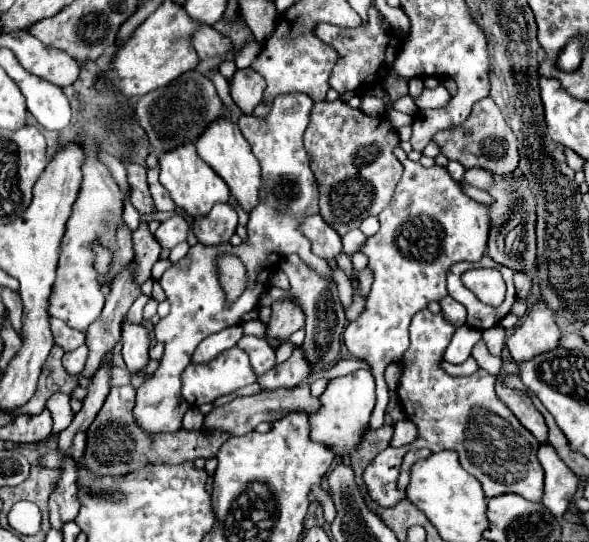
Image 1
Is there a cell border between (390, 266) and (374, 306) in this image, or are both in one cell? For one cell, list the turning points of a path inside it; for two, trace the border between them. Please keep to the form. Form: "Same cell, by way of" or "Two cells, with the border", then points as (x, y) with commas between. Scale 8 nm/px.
Same cell, by way of (388, 287)

